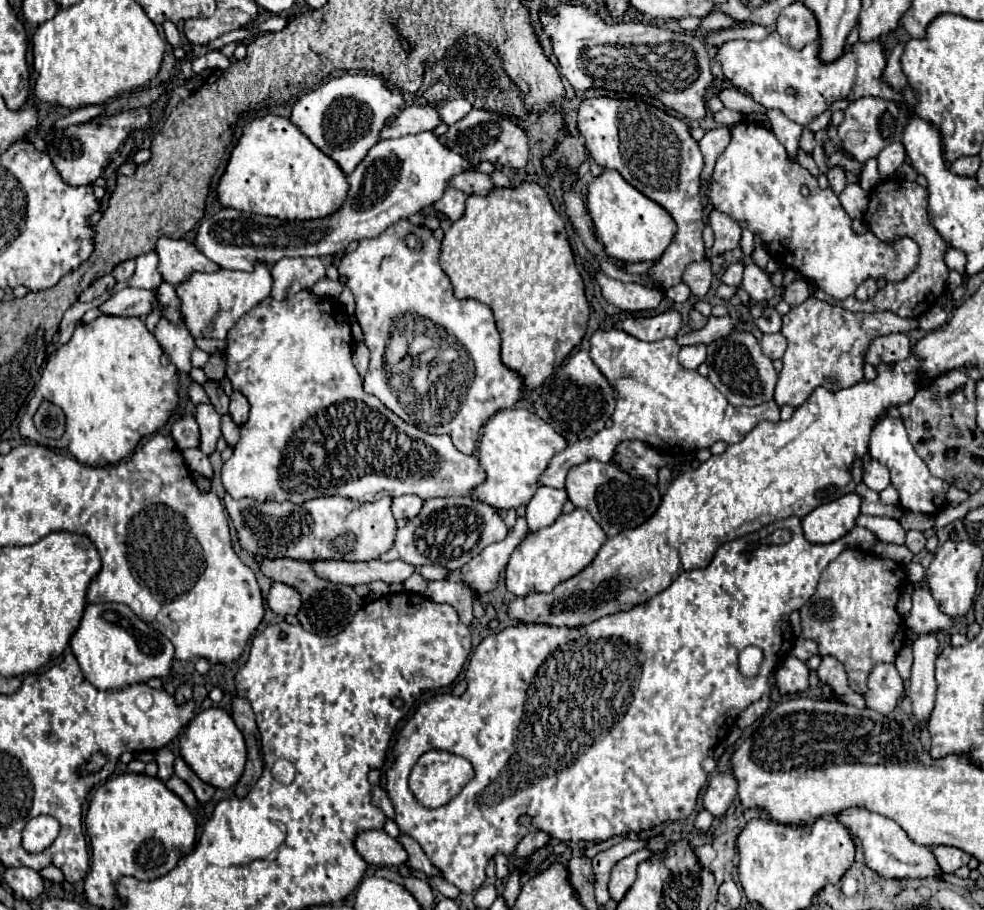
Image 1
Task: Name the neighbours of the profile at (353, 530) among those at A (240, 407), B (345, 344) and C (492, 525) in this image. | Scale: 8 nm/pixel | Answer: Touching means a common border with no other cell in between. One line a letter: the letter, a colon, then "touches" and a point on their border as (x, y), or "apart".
A: apart
B: touches (284, 500)
C: touches (391, 545)

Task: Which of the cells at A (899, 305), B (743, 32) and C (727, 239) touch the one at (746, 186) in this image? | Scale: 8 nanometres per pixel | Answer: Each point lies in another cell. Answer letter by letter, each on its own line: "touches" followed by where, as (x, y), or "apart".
A: touches (893, 244)
B: apart
C: touches (729, 216)

